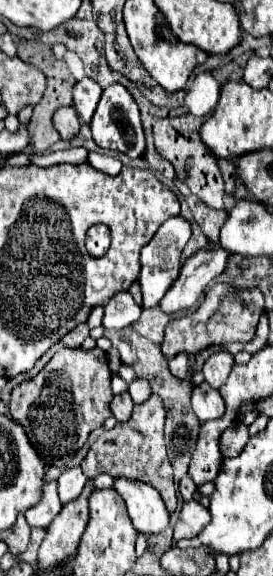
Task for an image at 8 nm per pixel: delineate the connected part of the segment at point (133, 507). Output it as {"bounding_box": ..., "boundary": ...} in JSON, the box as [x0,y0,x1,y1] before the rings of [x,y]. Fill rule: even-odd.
{"bounding_box":[114,478,170,536],"boundary":[[[118,478],[114,490],[124,498],[128,506],[128,516],[138,532],[150,536],[166,530],[170,514],[156,488],[152,488],[146,482]]]}

